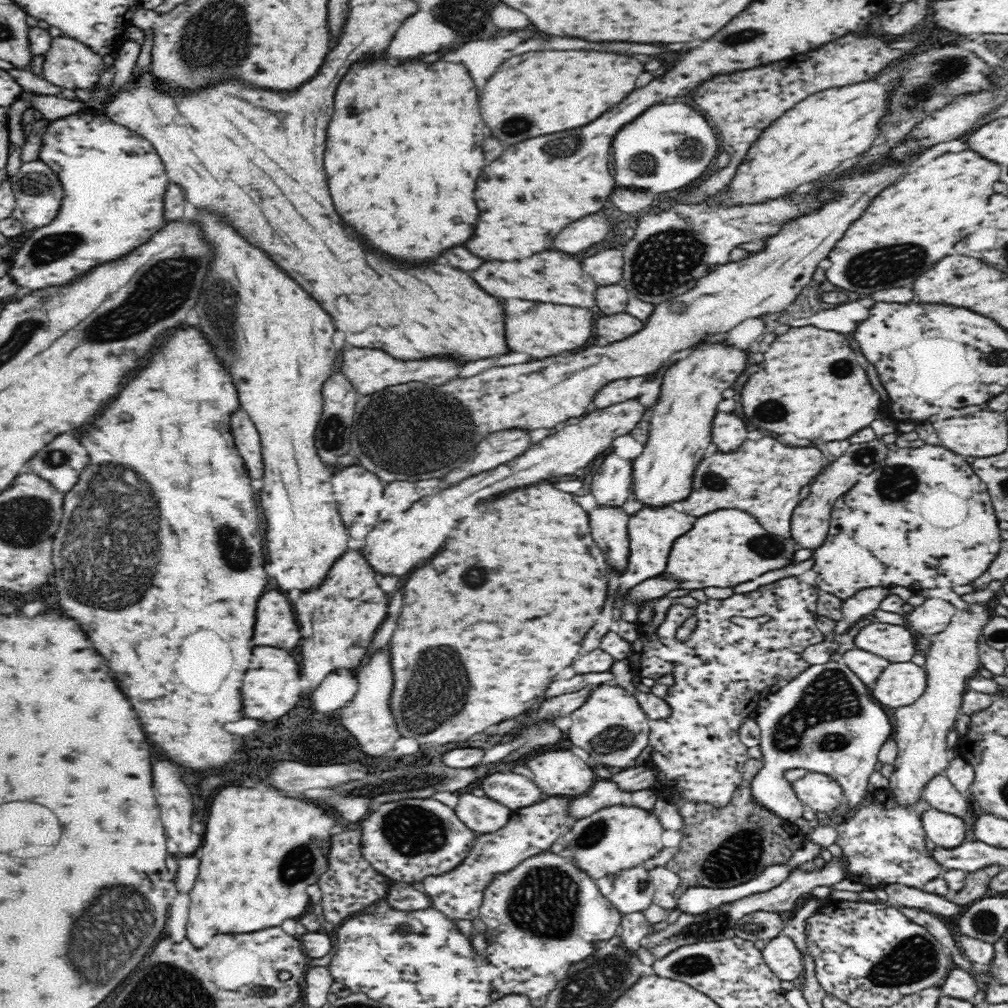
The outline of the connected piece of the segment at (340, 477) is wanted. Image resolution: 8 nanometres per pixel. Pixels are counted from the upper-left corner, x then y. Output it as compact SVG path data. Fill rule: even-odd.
M358 464L348 465L344 470L336 471L331 482L338 503L338 512L345 528L350 530L352 538L366 540L366 536L380 521L386 483L376 473Z

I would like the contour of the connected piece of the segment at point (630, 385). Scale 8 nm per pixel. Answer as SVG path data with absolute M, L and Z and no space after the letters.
M644 375L609 382L594 395L592 405L595 409L602 410L626 400L636 399L643 390L644 382Z

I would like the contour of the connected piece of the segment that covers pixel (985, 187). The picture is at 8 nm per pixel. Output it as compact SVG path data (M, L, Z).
M968 149L958 154L945 153L906 173L871 201L862 218L846 230L846 236L829 252L827 260L832 266L826 268L828 282L866 296L912 284L934 262L948 256L956 242L976 232L998 176L998 164Z

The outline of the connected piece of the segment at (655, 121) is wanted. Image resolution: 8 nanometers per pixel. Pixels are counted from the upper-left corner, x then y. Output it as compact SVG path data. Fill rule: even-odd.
M654 104L616 132L612 150L618 186L662 194L700 178L718 154L718 138L710 123L694 108L686 104Z

